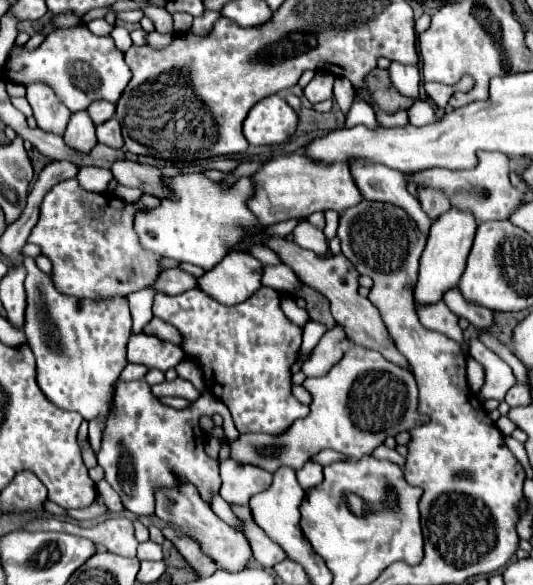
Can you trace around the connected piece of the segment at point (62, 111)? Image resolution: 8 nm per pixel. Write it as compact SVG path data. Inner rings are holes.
M28 84L26 86L26 98L34 110L34 118L38 122L38 128L52 134L64 134L64 128L70 118L70 110L58 100L58 96L52 92L46 84Z

